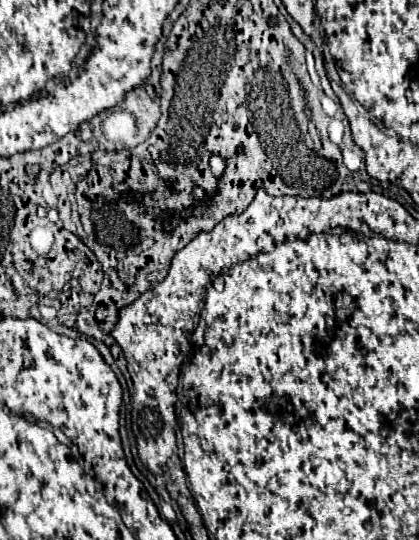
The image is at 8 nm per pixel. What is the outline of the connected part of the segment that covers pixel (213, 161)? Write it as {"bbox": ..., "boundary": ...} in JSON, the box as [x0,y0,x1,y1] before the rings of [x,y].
{"bbox":[210,154,226,180],"boundary":[[[210,154],[210,172],[214,174],[216,180],[222,180],[224,170],[226,170],[226,166],[224,166],[224,158],[222,158],[220,154]]]}

